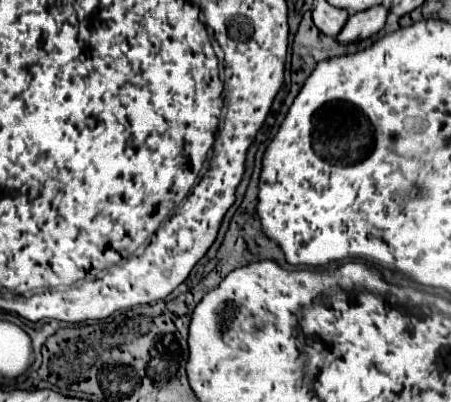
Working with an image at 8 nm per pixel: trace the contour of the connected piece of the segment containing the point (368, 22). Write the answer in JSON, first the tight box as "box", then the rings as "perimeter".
{"box":[338,5,390,43],"perimeter":[[[376,5],[372,9],[366,9],[366,11],[360,11],[356,15],[352,15],[344,29],[340,31],[338,35],[338,41],[342,43],[352,43],[354,39],[366,39],[366,37],[372,37],[374,33],[378,33],[386,19],[388,19],[388,13],[390,13],[390,5]]]}

